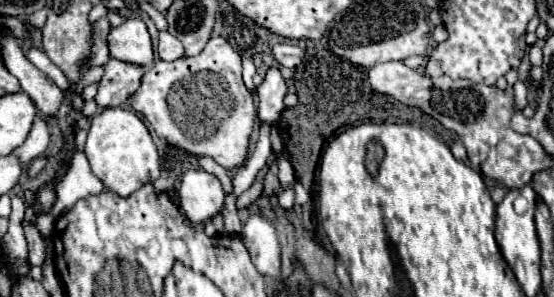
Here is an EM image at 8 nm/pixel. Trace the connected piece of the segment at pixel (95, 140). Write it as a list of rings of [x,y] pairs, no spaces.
[[[123,107],[103,109],[91,119],[91,129],[85,143],[85,155],[89,159],[93,175],[99,177],[109,191],[121,197],[135,193],[145,183],[153,183],[159,177],[161,169],[157,147],[145,123],[133,111],[127,111]]]

